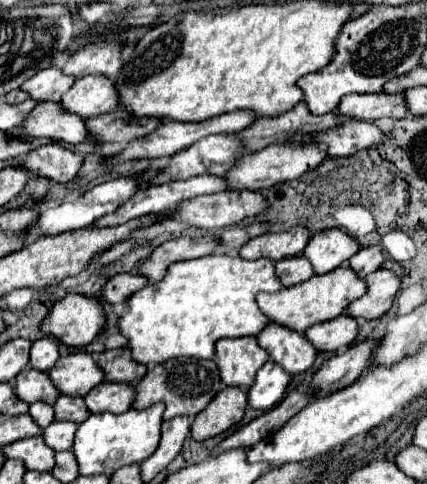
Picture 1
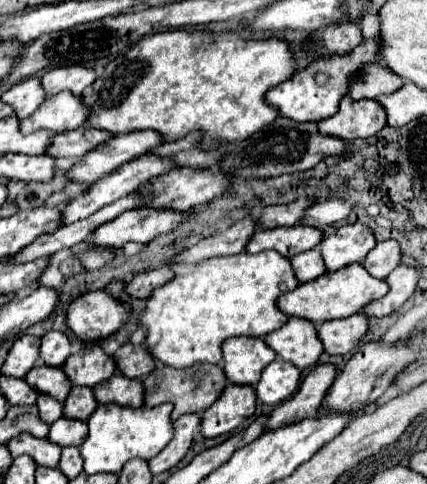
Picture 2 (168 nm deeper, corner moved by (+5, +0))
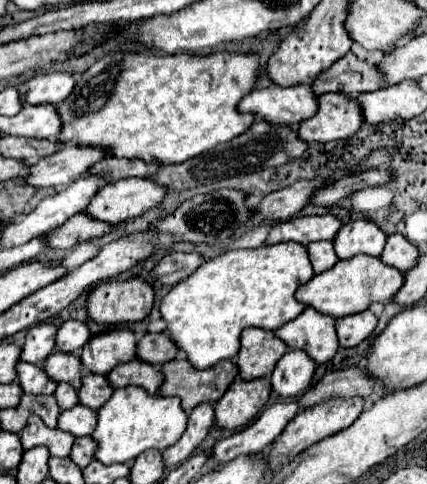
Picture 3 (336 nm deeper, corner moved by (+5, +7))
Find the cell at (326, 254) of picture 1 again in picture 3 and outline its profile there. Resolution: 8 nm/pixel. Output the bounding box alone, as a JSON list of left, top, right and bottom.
[333,220,387,260]

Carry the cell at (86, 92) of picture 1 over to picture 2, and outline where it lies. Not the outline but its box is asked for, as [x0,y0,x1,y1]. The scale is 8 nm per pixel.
[19,91,85,135]

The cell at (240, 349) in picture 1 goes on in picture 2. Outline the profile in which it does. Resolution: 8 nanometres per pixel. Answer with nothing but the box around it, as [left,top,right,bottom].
[223,337,275,385]

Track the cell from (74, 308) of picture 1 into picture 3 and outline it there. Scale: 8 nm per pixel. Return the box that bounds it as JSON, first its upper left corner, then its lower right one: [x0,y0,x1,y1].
[87,280,153,324]

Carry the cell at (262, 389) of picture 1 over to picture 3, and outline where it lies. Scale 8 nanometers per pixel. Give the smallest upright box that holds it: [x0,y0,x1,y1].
[271,350,315,398]

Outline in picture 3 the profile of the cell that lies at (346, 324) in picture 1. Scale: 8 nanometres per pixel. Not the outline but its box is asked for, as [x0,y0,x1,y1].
[335,310,377,348]

